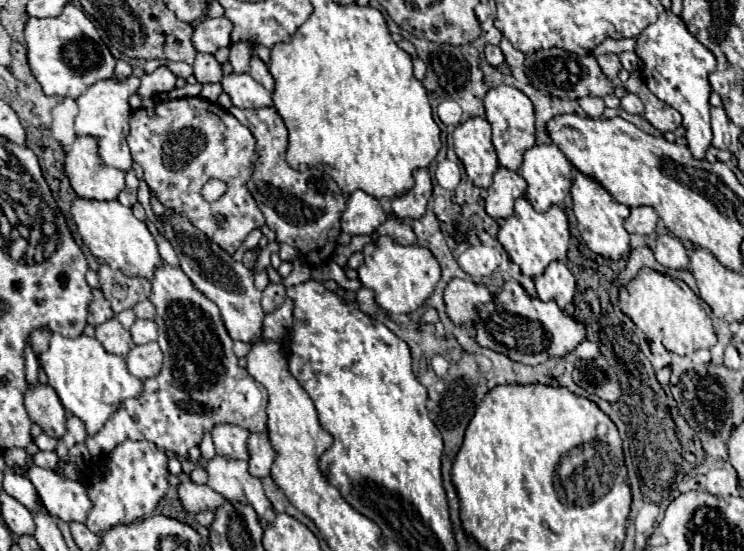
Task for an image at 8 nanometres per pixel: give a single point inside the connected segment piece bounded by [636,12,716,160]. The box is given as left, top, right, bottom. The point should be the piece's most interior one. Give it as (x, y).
(676, 66)

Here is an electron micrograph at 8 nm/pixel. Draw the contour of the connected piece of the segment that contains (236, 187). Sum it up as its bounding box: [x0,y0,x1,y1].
[128,96,264,254]

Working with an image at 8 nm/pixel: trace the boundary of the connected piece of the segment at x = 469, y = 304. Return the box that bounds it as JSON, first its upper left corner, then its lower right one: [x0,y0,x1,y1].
[444,278,492,324]

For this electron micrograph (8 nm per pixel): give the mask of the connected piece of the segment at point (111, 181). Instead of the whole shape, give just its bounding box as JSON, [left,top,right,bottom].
[64,136,124,200]

